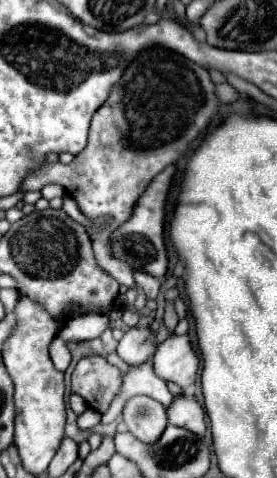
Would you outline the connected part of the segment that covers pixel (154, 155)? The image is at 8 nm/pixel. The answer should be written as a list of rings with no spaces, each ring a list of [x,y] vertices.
[[[163,46],[145,48],[125,68],[105,104],[95,112],[87,148],[79,152],[71,164],[45,160],[41,168],[35,168],[35,172],[21,182],[19,192],[41,190],[45,184],[61,184],[89,222],[111,216],[111,224],[95,232],[91,238],[93,254],[101,270],[111,274],[121,286],[135,288],[133,270],[127,264],[121,264],[121,260],[113,260],[109,256],[109,248],[105,244],[113,232],[109,226],[125,222],[133,204],[153,176],[185,154],[189,144],[205,132],[217,104],[219,100],[213,94],[213,82],[205,68]]]

